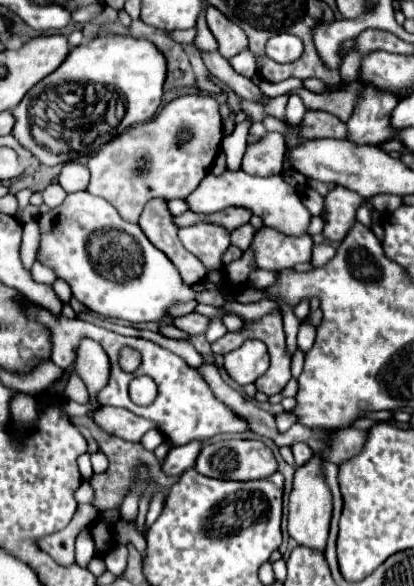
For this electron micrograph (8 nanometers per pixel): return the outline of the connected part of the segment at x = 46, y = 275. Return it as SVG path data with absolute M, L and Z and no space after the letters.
M37 262L31 268L31 276L39 284L53 284L56 280L55 273L50 268L43 266L43 264L37 264Z

